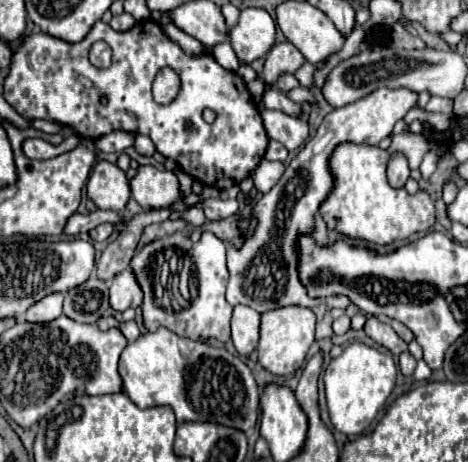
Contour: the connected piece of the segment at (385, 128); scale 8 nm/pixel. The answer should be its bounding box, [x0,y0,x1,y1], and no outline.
[226,88,418,314]

